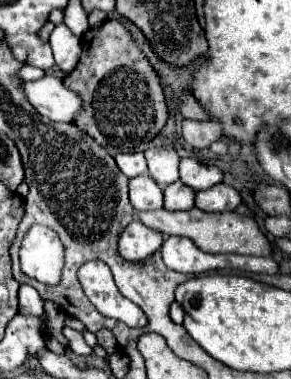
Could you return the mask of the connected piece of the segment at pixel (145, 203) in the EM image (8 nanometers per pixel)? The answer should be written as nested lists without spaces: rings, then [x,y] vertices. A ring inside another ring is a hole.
[[[136,176],[130,180],[130,202],[134,210],[158,210],[162,208],[162,188],[148,176]]]

